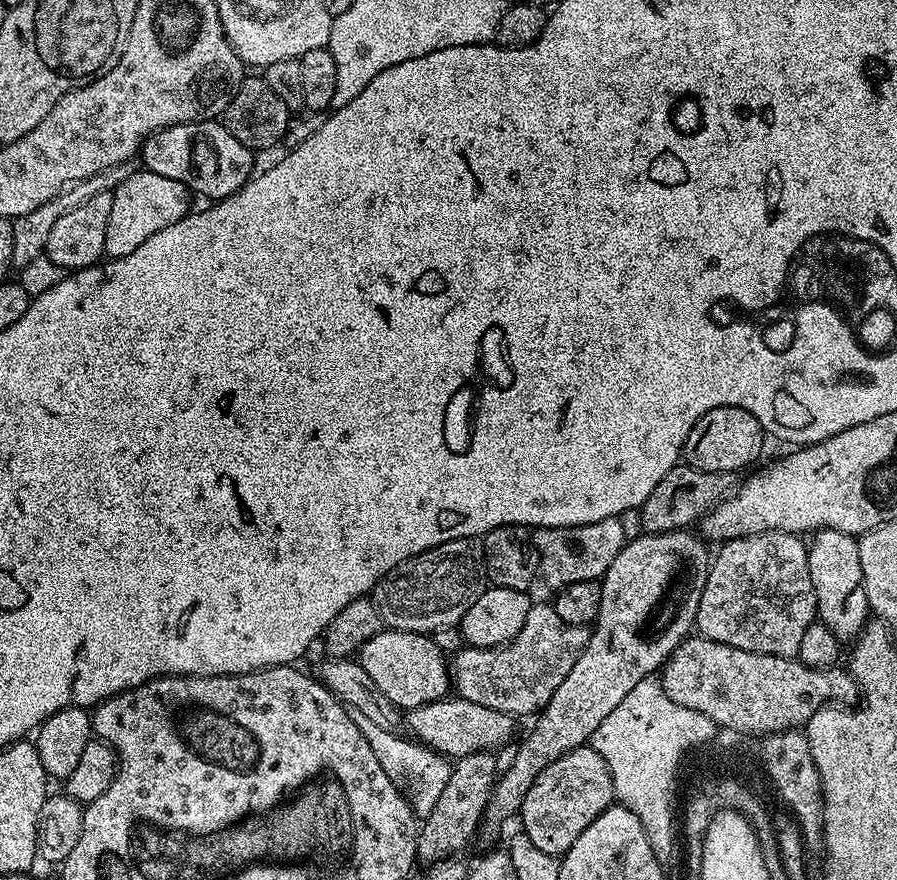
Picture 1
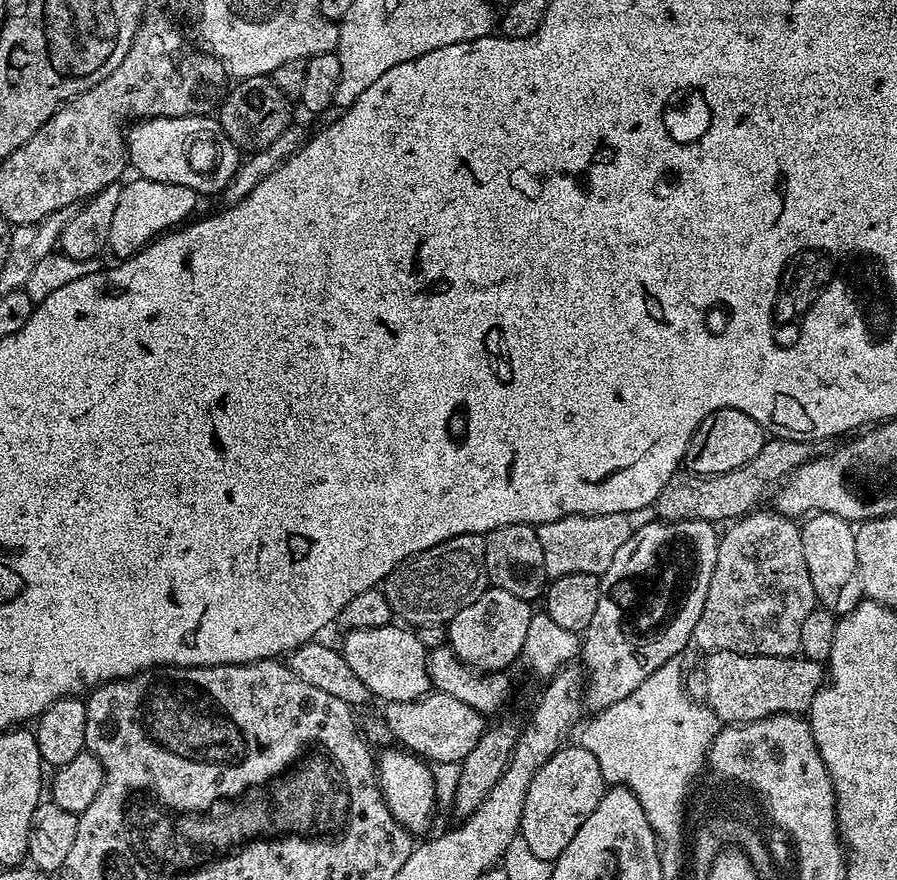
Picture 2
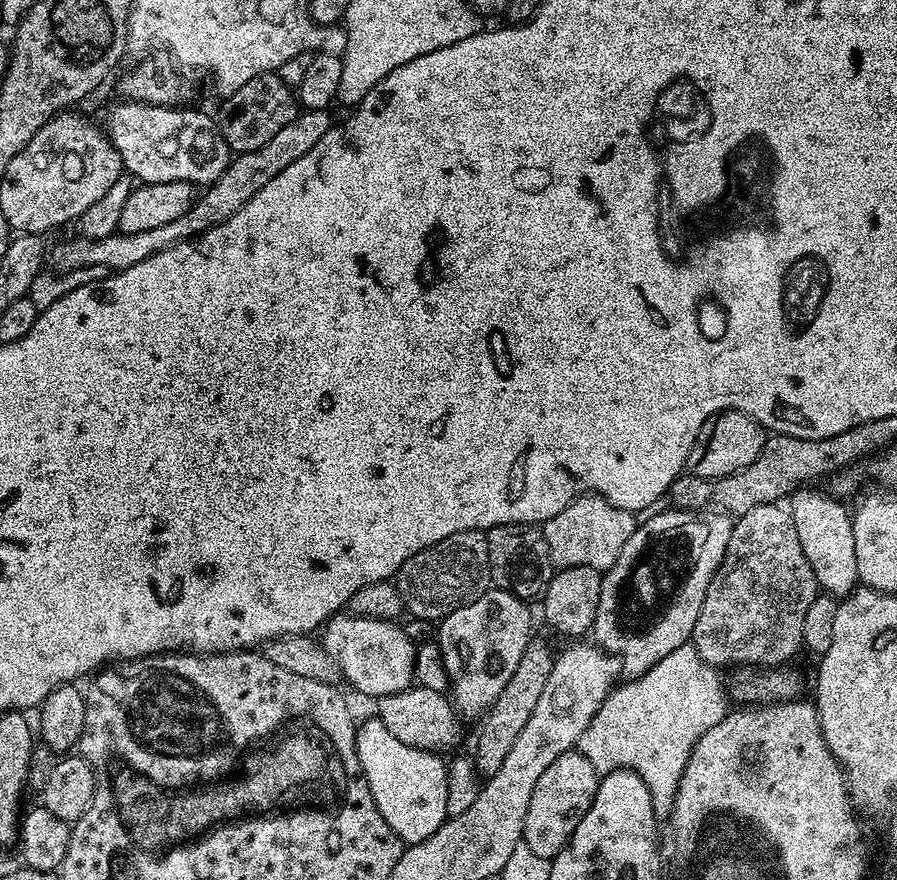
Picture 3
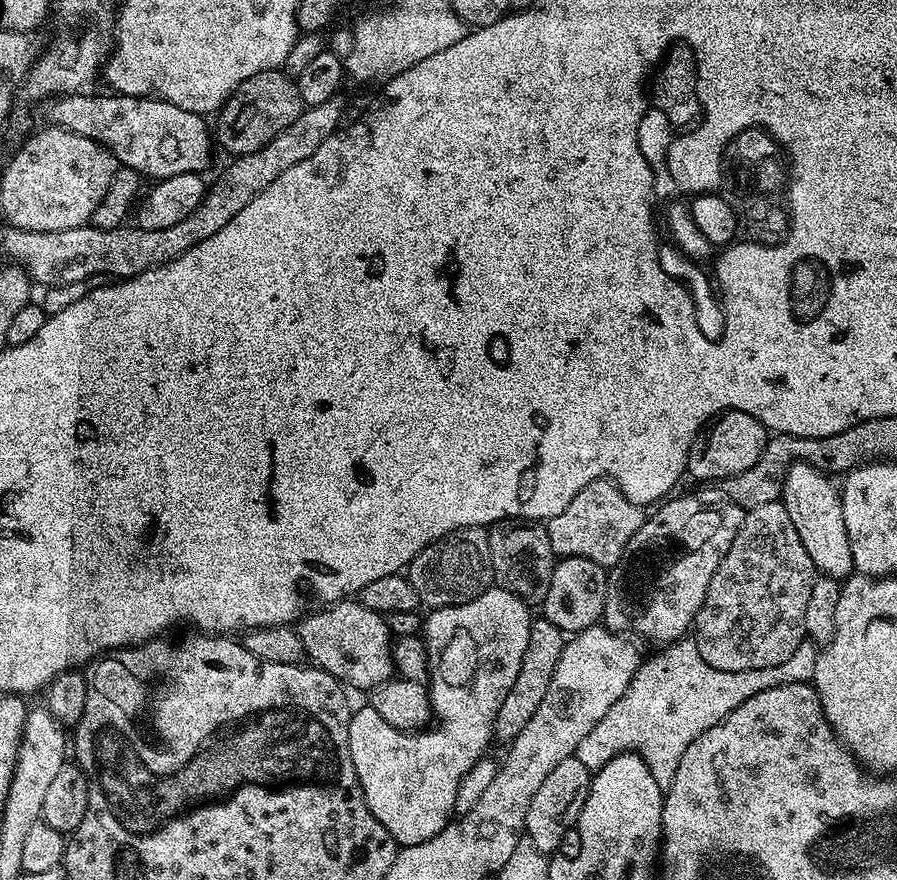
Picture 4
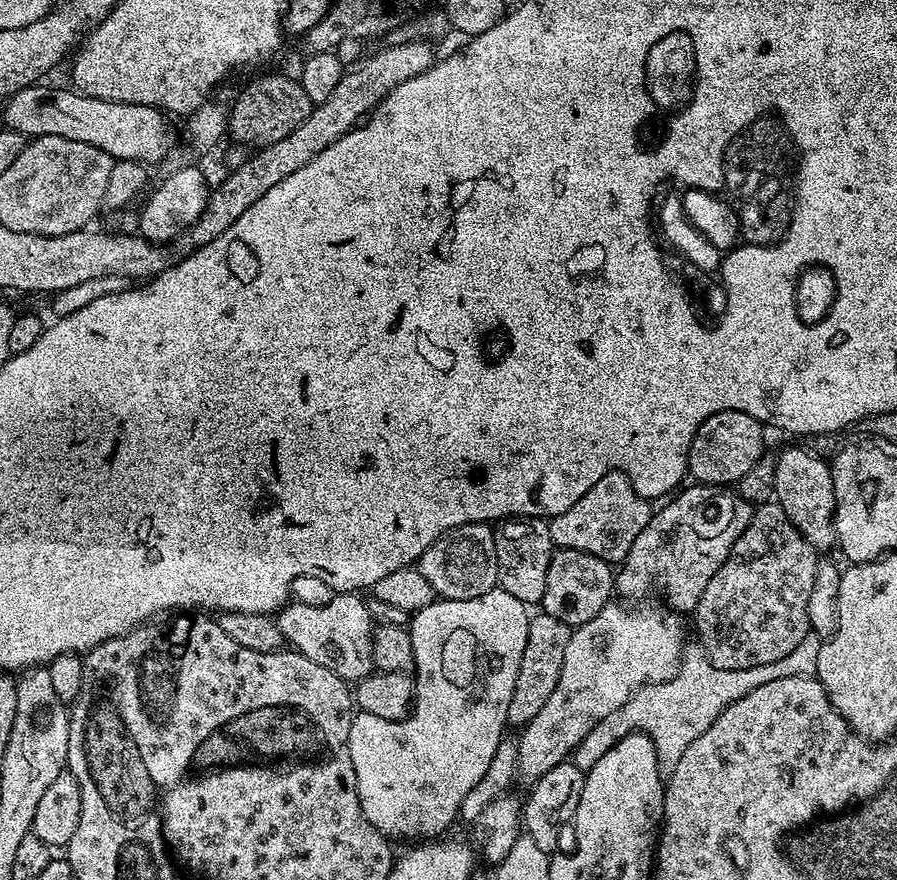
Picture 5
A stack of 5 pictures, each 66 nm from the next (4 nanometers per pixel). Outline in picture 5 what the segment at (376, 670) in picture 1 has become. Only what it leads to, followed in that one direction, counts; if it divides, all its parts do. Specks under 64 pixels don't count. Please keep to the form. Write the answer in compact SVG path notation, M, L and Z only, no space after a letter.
M341 592L325 604L289 602L275 613L274 623L285 641L310 662L326 666L345 682L359 682L372 675L372 630L374 623L365 597L356 592Z

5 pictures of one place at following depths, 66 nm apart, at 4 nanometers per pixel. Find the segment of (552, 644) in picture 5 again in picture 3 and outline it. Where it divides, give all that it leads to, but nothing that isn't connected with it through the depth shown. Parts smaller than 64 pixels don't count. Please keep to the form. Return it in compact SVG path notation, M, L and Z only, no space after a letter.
M540 634L533 635L532 639L528 641L521 660L518 661L518 667L515 668L514 674L510 674L510 682L506 682L502 694L498 694L498 698L483 717L484 725L481 726L480 733L476 736L474 761L476 771L481 777L487 778L498 774L502 762L506 762L506 754L510 754L510 749L518 739L518 734L522 734L526 722L530 722L530 714L550 678L553 659L554 652L544 645Z

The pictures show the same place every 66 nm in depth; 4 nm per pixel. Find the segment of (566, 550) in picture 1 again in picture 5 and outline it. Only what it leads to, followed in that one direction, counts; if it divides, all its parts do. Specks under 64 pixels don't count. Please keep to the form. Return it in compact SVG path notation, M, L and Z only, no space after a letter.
M607 472L578 498L578 502L574 502L574 506L570 506L570 510L562 510L562 514L551 517L548 529L556 548L582 550L616 566L630 554L634 538L646 530L653 511L653 505L636 493L625 472Z

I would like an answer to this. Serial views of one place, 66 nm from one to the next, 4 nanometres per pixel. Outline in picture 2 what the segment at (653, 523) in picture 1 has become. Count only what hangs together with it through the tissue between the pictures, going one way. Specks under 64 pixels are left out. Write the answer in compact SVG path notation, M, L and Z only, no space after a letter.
M772 438L762 446L762 450L758 450L758 454L749 464L738 470L730 470L717 476L700 476L697 472L687 470L675 472L670 482L662 486L662 494L658 494L654 505L655 515L661 520L735 522L741 516L747 516L753 511L759 505L756 503L768 491L771 493L777 485L787 481L792 472L801 468L807 460L811 460L814 456L827 456L833 448L831 439L809 443L806 440Z

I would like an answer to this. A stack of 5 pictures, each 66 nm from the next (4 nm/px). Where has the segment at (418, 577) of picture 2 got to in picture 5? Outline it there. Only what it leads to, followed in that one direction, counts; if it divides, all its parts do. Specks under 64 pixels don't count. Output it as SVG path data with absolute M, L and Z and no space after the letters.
M463 524L451 528L420 555L418 567L422 578L430 582L437 597L442 600L469 600L497 587L496 555L494 554L493 525Z

